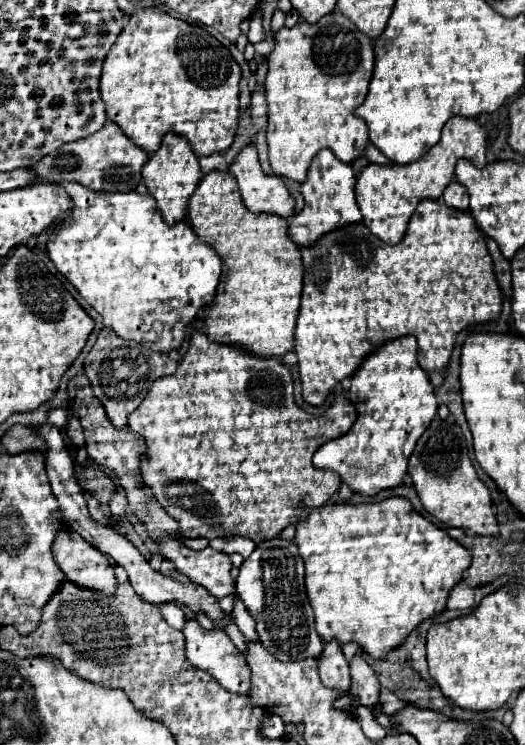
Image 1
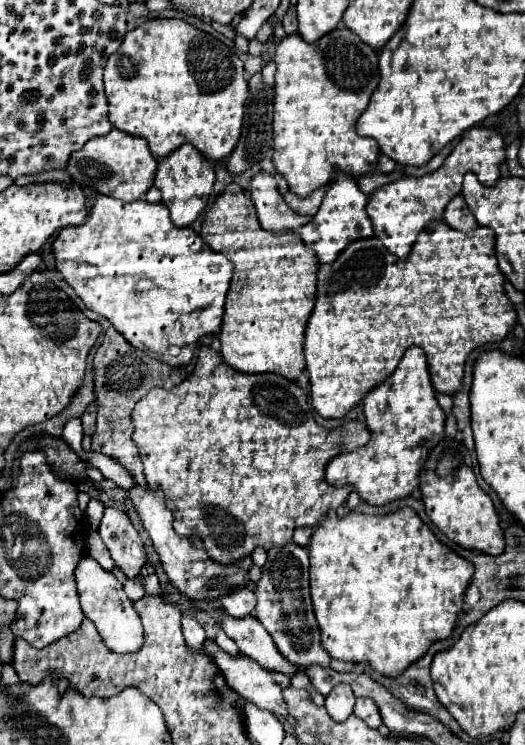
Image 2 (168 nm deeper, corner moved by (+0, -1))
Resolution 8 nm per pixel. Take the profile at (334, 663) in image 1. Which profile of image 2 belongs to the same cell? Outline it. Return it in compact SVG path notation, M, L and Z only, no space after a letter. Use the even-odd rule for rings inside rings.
M345 684L335 686L325 698L325 708L331 714L331 718L335 718L337 722L343 722L343 718L353 714L353 706L355 706L355 694L351 686Z

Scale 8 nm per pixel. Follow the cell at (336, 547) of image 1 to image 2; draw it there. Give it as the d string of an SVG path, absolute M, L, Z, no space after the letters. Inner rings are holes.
M401 508L397 512L389 512L389 514L379 514L379 516L369 516L369 514L359 514L359 512L349 512L343 518L337 516L325 516L321 520L321 524L315 528L315 532L311 534L309 540L309 558L311 558L311 600L313 600L313 610L317 616L317 624L321 630L321 642L323 648L329 652L331 658L337 660L347 660L347 662L361 662L361 664L369 664L371 668L375 668L379 674L385 676L395 676L401 674L411 662L415 662L415 658L421 658L427 652L427 646L435 640L447 638L455 626L457 614L463 610L463 594L473 578L473 564L459 556L457 552L453 552L451 548L447 548L445 544L441 544L435 534L429 530L427 524L423 524L423 520L415 514L413 508Z

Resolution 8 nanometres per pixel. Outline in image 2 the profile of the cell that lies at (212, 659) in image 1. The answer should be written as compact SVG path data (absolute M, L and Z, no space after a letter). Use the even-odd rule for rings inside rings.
M205 640L205 650L213 656L215 664L219 666L221 674L225 676L225 682L241 694L245 700L253 702L261 710L269 710L275 716L287 718L287 706L283 706L281 688L273 682L269 672L259 666L255 660L237 654L231 656L225 650L221 650L213 640Z

